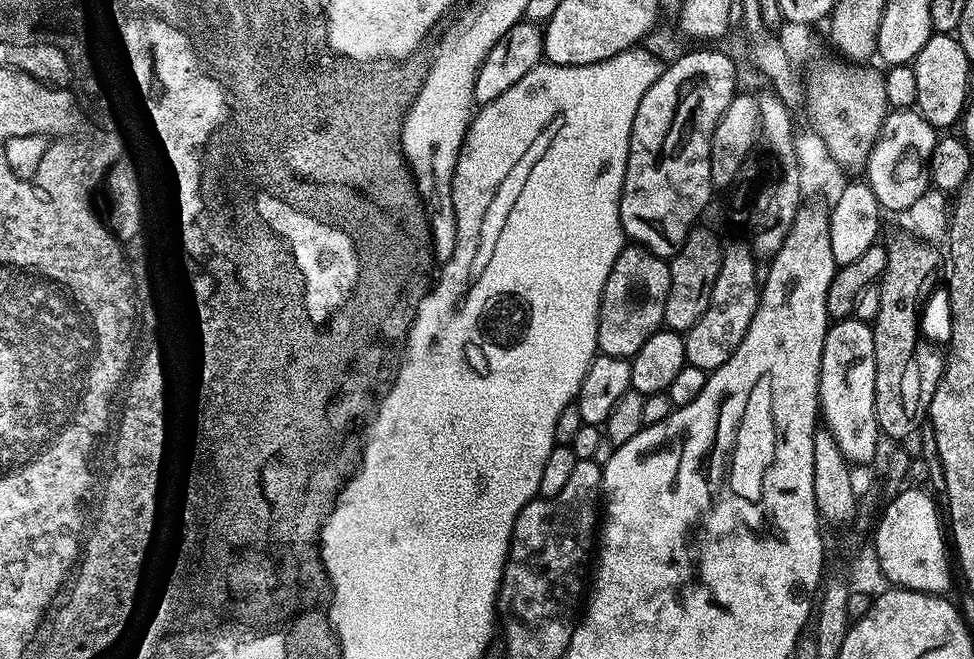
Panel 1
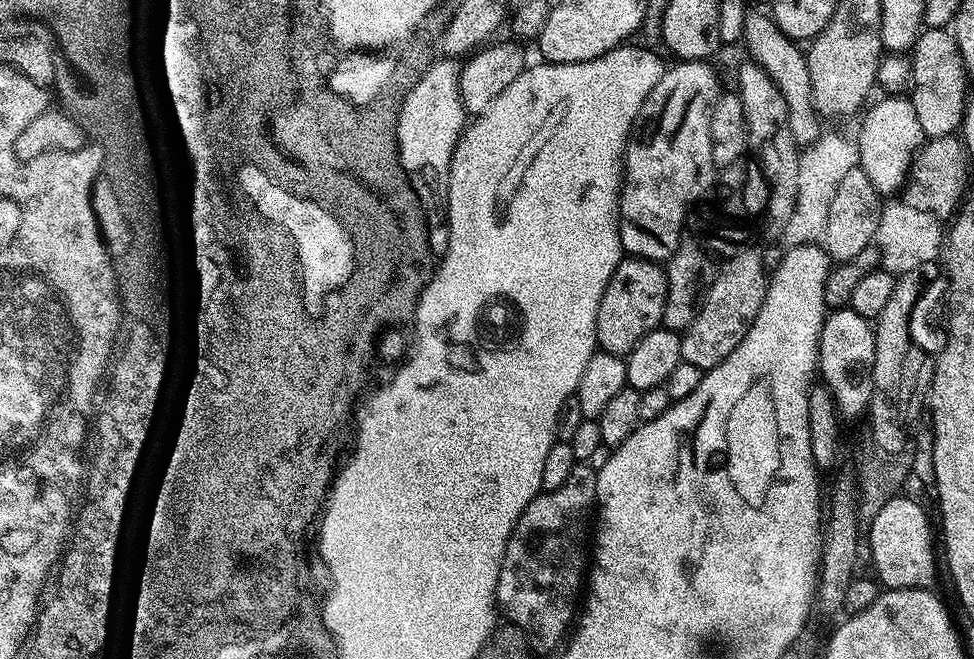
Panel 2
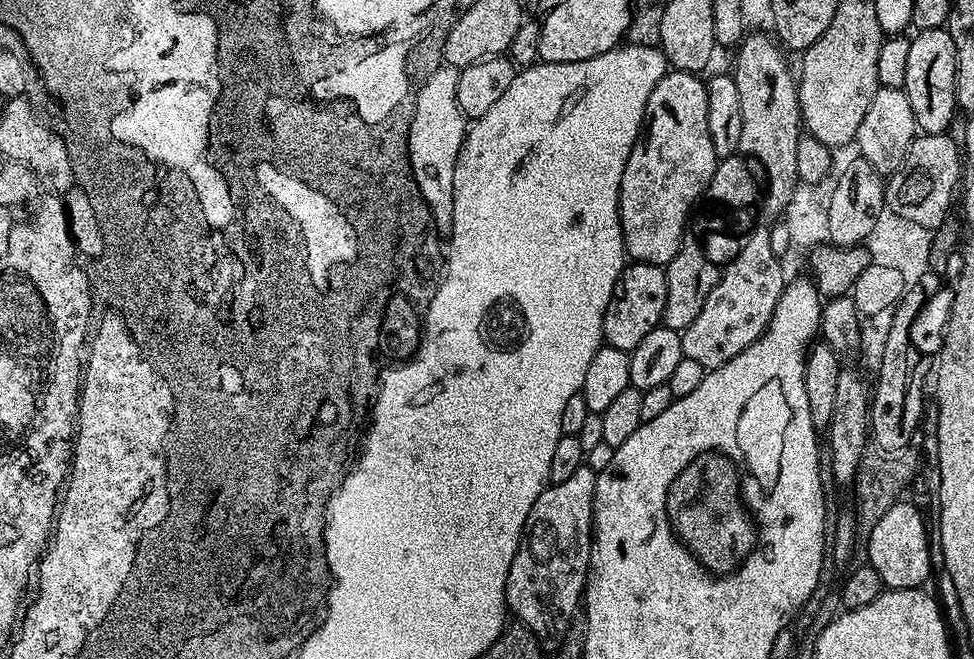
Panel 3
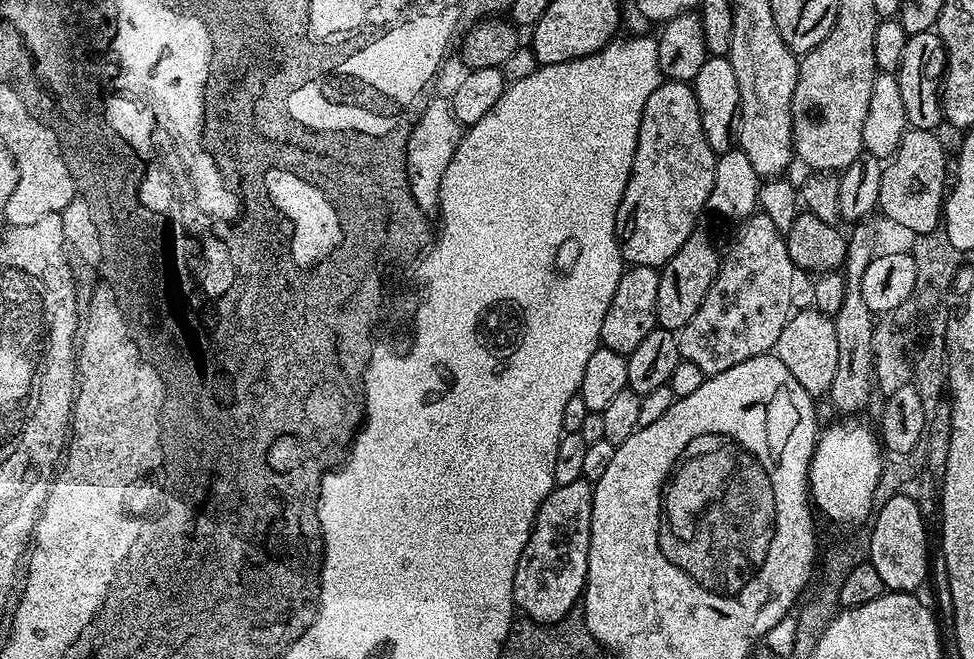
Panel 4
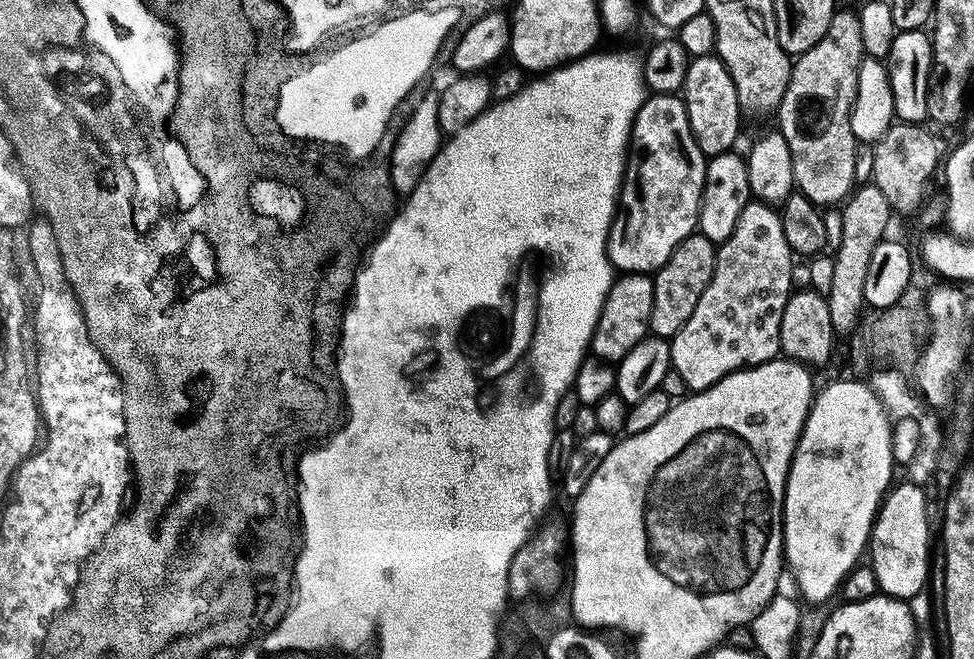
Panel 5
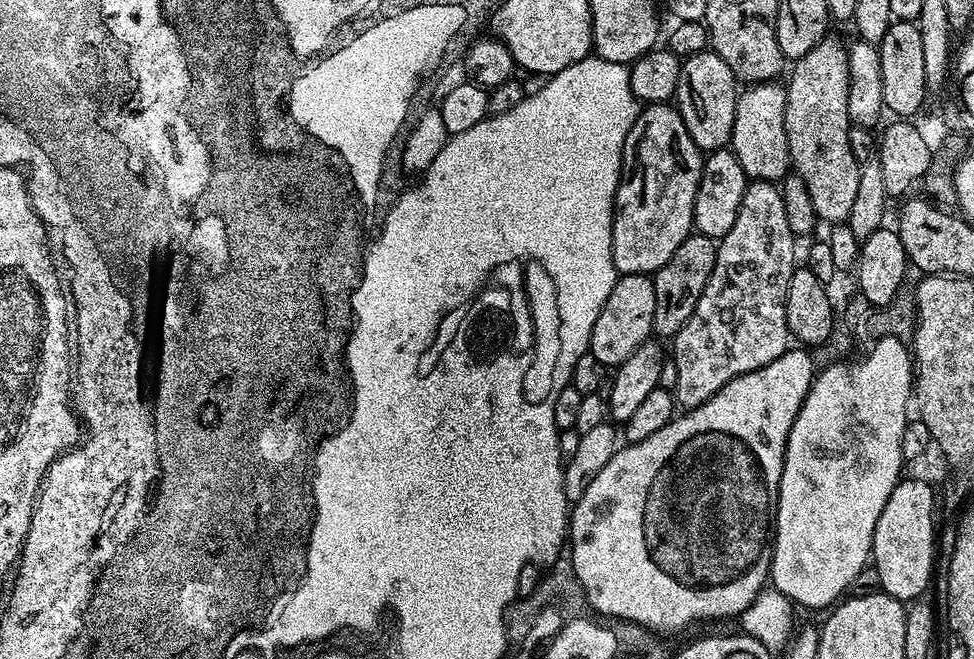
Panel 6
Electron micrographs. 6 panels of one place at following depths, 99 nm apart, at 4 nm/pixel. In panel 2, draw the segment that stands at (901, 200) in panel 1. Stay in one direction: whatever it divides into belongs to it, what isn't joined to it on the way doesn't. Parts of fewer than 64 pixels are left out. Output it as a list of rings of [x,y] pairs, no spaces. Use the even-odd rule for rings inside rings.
[[[885,95],[880,99],[884,100],[878,101],[872,109],[869,107],[863,113],[865,116],[860,124],[860,140],[858,139],[858,167],[866,174],[866,178],[870,178],[870,182],[874,182],[880,193],[899,193],[909,179],[913,160],[925,145],[926,137],[922,125],[918,123],[918,114],[914,114],[914,106],[907,95]]]

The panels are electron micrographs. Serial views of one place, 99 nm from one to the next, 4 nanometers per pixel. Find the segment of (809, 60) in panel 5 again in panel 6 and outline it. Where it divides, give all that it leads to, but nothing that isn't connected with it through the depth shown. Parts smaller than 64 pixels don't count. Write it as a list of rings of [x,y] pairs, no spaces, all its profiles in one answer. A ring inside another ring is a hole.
[[[829,34],[824,37],[810,54],[791,65],[792,77],[786,80],[784,93],[785,134],[789,146],[789,158],[795,175],[802,178],[806,190],[810,194],[810,202],[814,202],[814,210],[821,221],[828,224],[843,225],[853,209],[854,198],[857,197],[861,161],[854,158],[854,150],[850,146],[848,129],[848,50]]]

